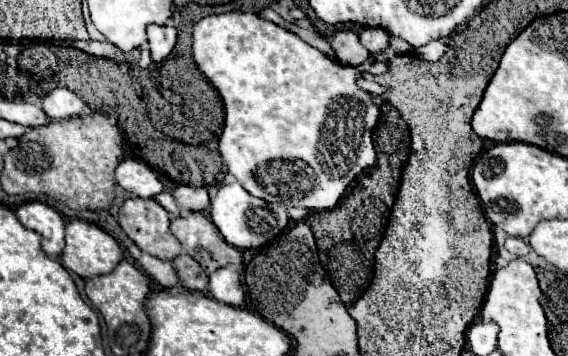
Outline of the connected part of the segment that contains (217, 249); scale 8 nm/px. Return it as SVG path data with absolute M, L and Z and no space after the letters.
M185 213L183 217L173 217L171 219L171 233L179 239L185 253L191 255L203 267L205 273L213 273L215 269L221 269L221 267L225 267L229 263L233 263L233 265L243 263L241 251L235 249L233 245L227 245L227 241L223 241L223 235L219 233L219 229L215 229L213 221L209 221L201 213Z

